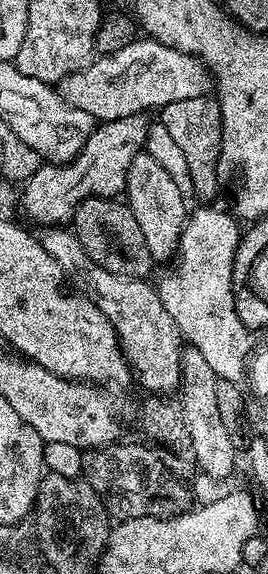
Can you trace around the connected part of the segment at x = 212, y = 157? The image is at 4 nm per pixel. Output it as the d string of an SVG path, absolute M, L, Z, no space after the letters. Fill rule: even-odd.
M212 95L199 98L182 98L160 109L159 123L167 126L171 138L179 142L179 150L187 157L187 167L191 173L193 196L201 202L213 202L219 189L217 163L221 153L221 104Z

